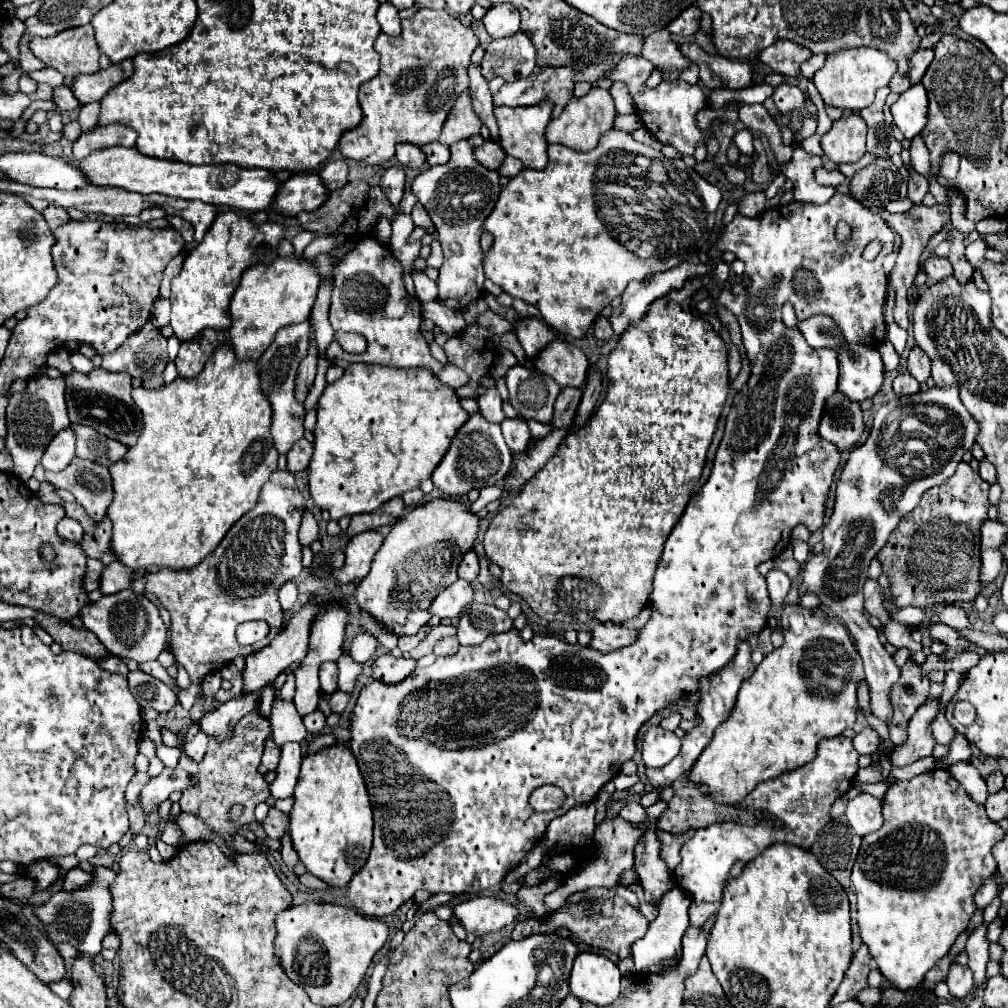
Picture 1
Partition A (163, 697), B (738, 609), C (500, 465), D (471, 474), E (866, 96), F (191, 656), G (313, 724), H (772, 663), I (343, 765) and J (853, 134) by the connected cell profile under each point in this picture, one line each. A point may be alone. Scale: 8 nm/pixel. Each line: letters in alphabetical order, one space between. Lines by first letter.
A
B
C D
E
F
G
H
I
J

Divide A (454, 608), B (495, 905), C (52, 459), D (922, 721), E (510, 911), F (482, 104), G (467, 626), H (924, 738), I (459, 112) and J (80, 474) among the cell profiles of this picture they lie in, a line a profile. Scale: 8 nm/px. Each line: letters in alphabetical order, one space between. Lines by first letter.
A
B E
C
D H
F
G
I
J

